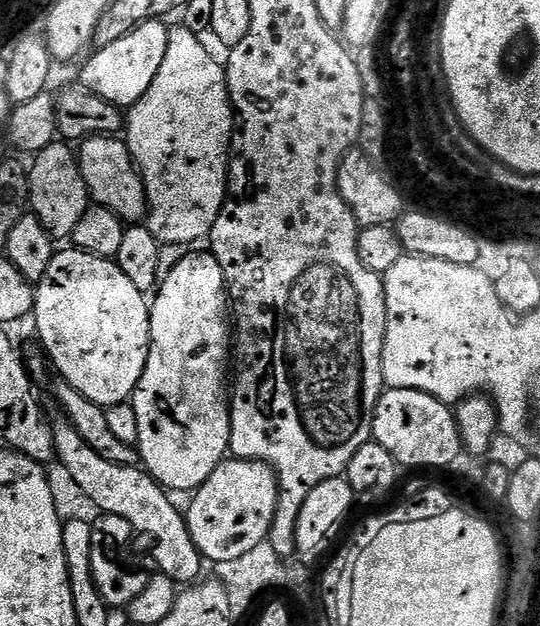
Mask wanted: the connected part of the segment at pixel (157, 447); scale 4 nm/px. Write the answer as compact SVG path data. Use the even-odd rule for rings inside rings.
M197 251L186 252L189 254L182 261L175 262L173 270L169 274L166 272L156 286L149 307L147 363L131 398L139 419L136 448L143 468L157 480L162 489L174 494L196 491L226 460L231 439L231 393L227 388L227 373L225 377L225 368L231 365L229 294L225 291L223 267L219 267L212 252L193 252Z

